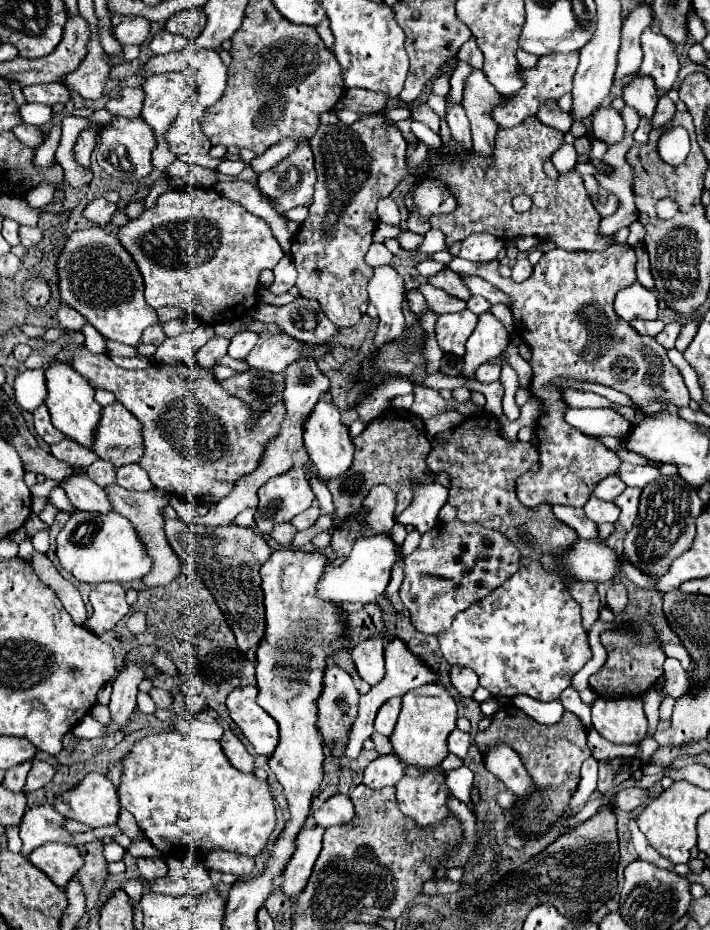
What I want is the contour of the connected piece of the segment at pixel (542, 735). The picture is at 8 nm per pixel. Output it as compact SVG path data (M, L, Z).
M514 704L502 706L494 716L492 723L486 732L478 732L475 742L484 754L490 746L498 742L510 744L520 758L524 760L524 766L534 780L534 790L530 796L518 798L512 812L506 814L506 826L512 828L514 834L524 836L526 840L538 840L544 836L556 822L564 818L564 812L570 804L570 798L574 796L578 782L580 782L580 766L582 762L592 754L586 746L586 728L582 726L580 718L572 712L564 712L562 720L556 724L540 724L528 714L524 714Z

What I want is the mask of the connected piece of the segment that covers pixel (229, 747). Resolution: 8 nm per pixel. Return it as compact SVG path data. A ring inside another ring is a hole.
M224 730L220 744L222 744L222 750L224 750L224 754L228 756L228 760L232 762L234 768L238 768L242 772L252 772L254 756L246 750L242 740L232 730Z

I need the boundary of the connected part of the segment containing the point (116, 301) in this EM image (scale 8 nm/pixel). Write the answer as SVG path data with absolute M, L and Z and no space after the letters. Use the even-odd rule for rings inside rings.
M92 226L88 230L76 230L56 254L56 274L60 298L86 316L106 340L138 346L142 332L158 322L156 310L144 300L144 280L138 266L120 246L116 234L104 228Z

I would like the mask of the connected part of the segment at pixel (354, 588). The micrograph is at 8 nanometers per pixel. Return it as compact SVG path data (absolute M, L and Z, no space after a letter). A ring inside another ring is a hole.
M372 536L366 540L358 540L352 548L352 556L342 566L324 570L322 578L316 584L316 596L334 606L354 604L354 602L362 604L374 602L380 594L384 594L390 582L390 568L400 554L402 554L400 546L396 546L388 536Z

